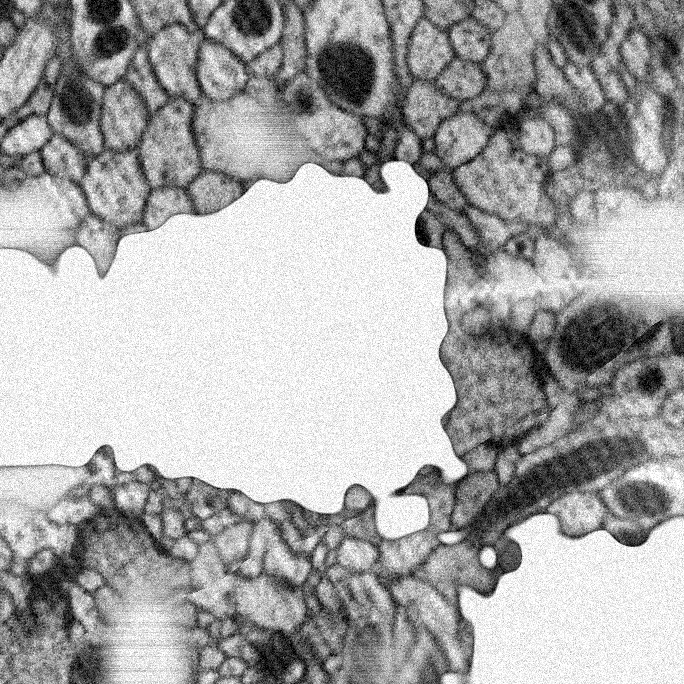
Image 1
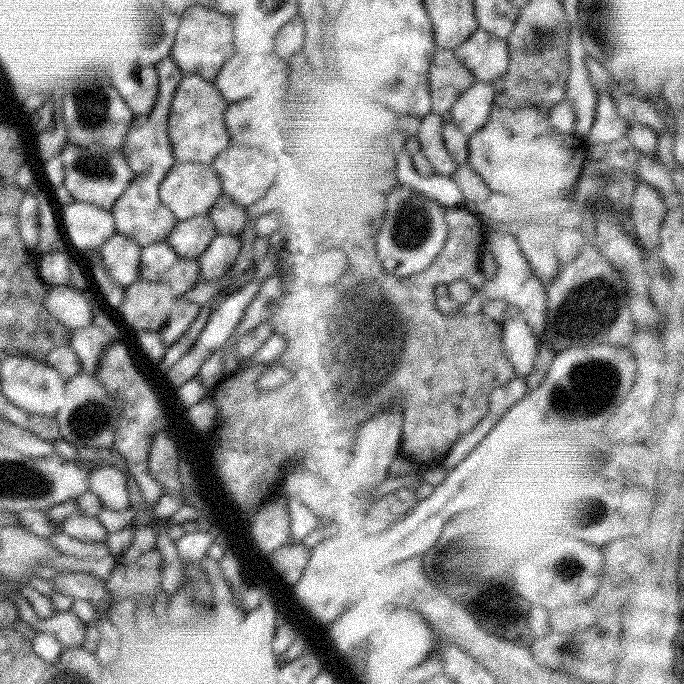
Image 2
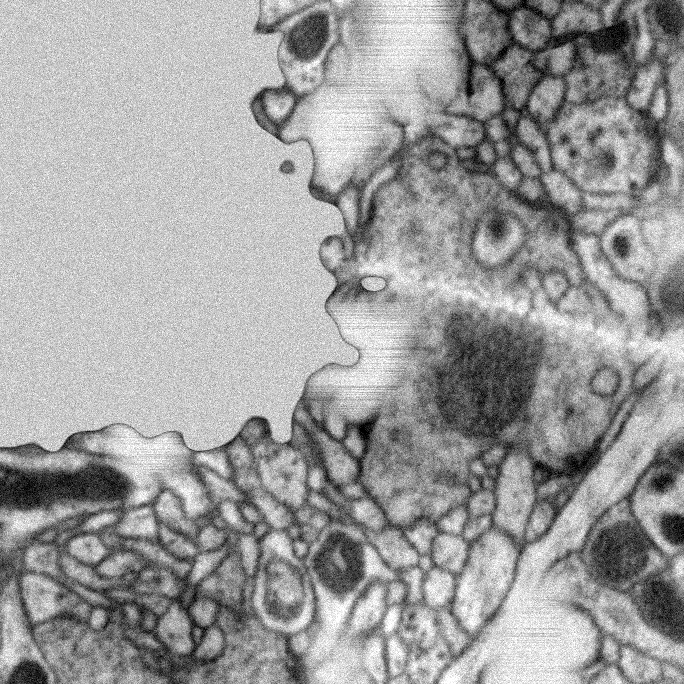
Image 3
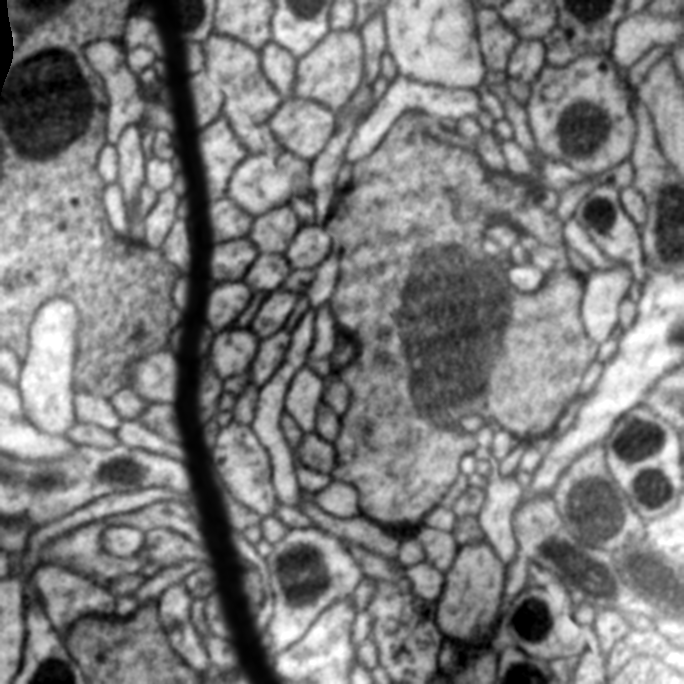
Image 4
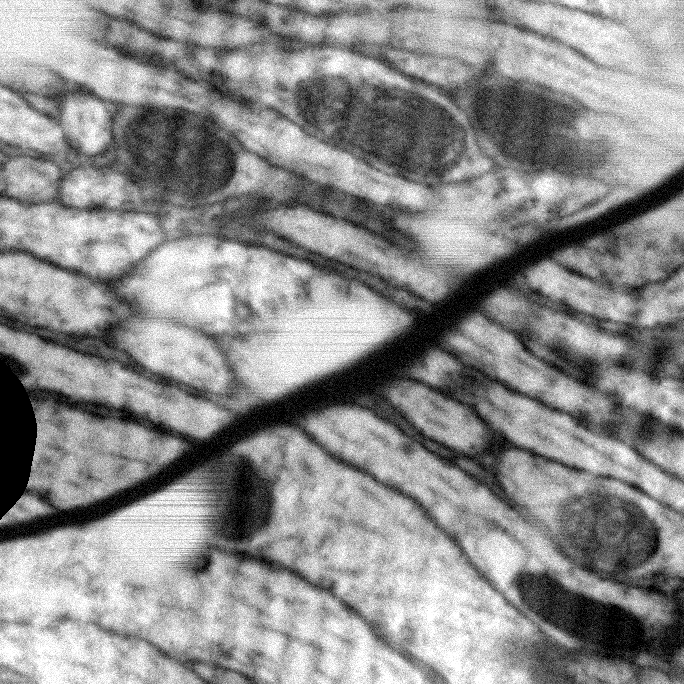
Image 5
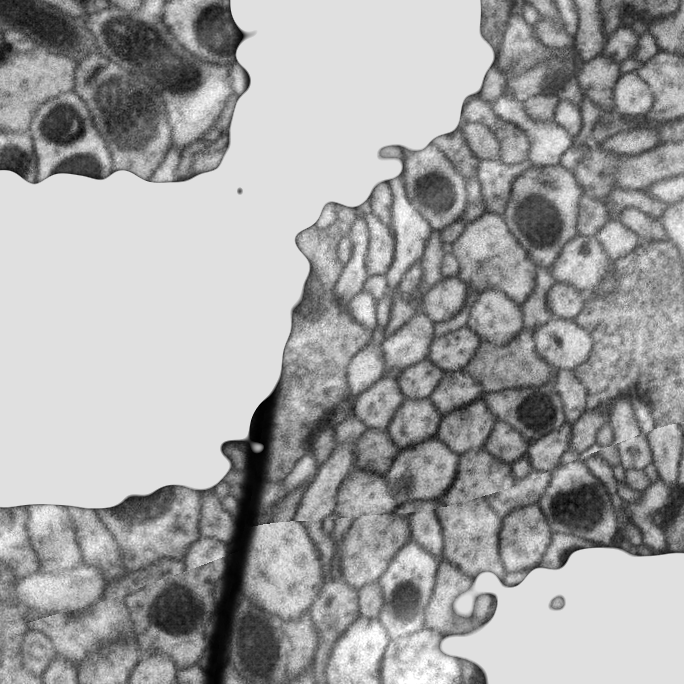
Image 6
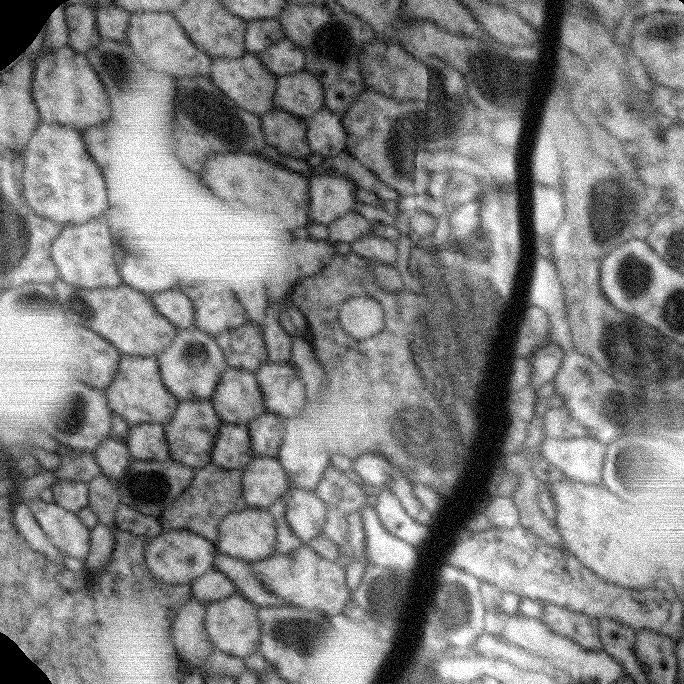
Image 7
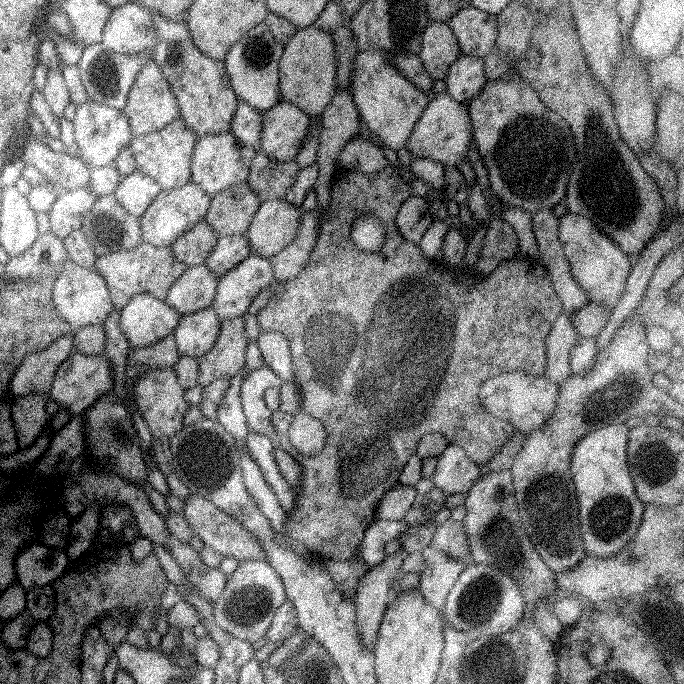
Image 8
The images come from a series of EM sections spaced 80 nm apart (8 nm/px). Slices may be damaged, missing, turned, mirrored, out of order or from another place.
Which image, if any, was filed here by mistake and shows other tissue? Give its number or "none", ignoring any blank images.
5

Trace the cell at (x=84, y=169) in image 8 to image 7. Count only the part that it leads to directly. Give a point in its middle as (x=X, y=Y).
(x=81, y=466)

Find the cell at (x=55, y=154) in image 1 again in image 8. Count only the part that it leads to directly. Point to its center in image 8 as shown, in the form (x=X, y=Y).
(x=102, y=134)

